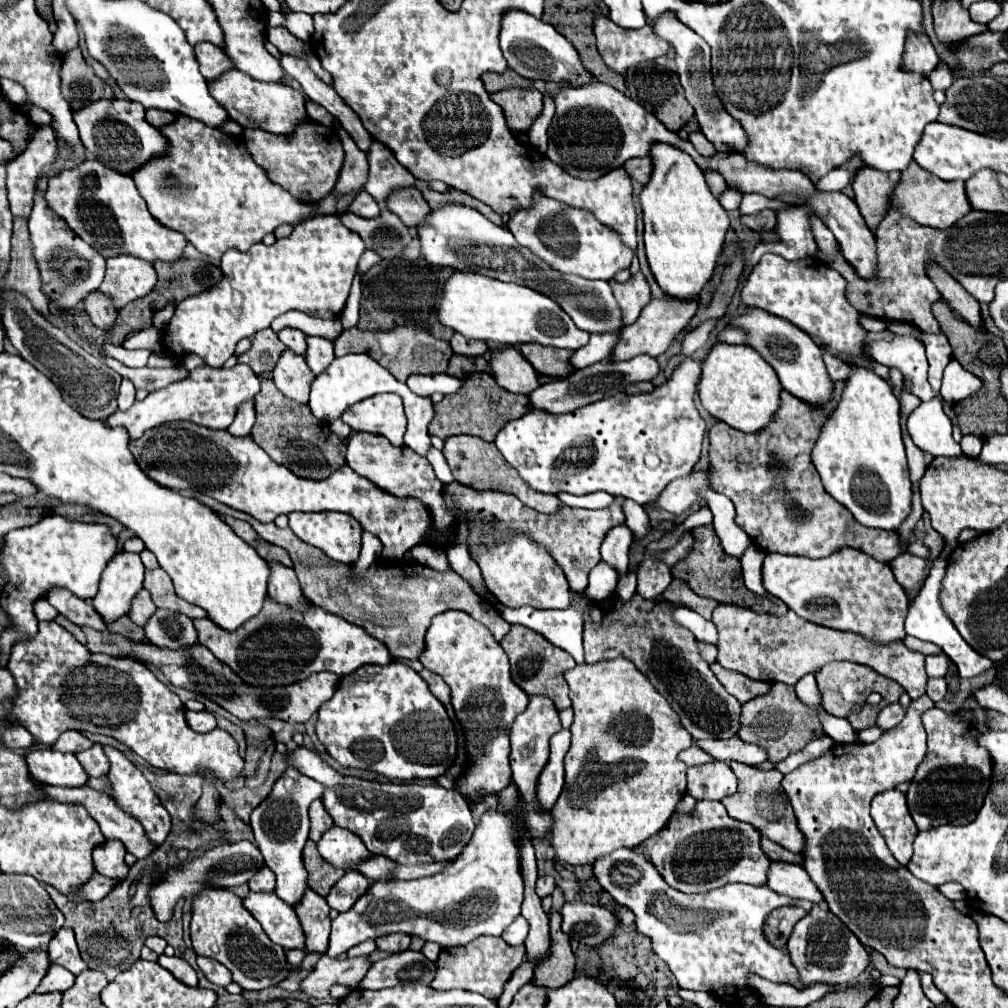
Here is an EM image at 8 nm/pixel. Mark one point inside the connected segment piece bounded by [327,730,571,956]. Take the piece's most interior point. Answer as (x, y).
(480, 893)

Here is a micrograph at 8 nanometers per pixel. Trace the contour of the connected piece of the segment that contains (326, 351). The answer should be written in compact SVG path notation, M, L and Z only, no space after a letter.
M307 336L307 352L305 352L305 360L309 364L309 368L319 374L321 370L325 370L331 362L333 362L333 342L325 340L321 336Z

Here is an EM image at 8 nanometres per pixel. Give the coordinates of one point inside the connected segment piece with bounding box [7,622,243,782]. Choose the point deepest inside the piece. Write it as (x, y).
(62, 686)

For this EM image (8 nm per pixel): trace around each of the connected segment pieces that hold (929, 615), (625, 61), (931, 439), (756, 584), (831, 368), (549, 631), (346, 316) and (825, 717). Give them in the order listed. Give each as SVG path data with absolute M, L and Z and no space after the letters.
M936 560L923 588L919 590L919 594L913 598L913 602L909 604L909 614L907 614L907 620L905 620L905 632L909 636L915 636L915 638L921 638L921 640L927 640L927 642L933 642L937 644L957 666L959 670L959 676L961 678L971 678L971 676L977 676L981 672L987 672L993 662L989 662L989 658L977 654L963 638L961 634L957 632L955 624L951 622L951 618L945 614L945 610L941 610L941 600L939 600L939 592L941 592L941 580L945 576L947 567L946 560Z
M597 16L593 32L603 62L617 72L625 72L631 66L665 56L671 48L667 40L653 32L651 24L645 24L639 30L625 30L615 26L611 18Z
M941 396L931 400L931 402L921 402L907 418L907 430L911 440L915 442L915 446L931 456L961 456L961 446L953 440L951 436L951 420L947 418L947 414L941 408Z
M749 546L749 550L741 558L741 568L743 568L743 580L745 586L755 592L755 594L769 594L763 584L761 584L761 562L763 562L763 552L759 552L755 546Z
M825 354L823 356L825 360L825 366L827 366L827 372L833 380L847 380L849 374L851 374L851 368L849 364L845 364L841 358L833 358L831 354Z
M587 600L571 604L565 610L537 610L529 606L521 608L503 608L497 604L497 610L509 624L521 624L543 638L547 638L553 646L569 652L577 664L583 664L583 614L581 610L587 606Z
M356 272L347 300L347 308L345 308L345 312L341 314L341 324L343 324L343 328L353 328L353 326L357 324L357 320L359 320L359 300L361 300L361 296L361 275Z
M827 712L821 714L825 734L835 742L859 742L857 732L851 728L851 724L845 718L835 718Z

